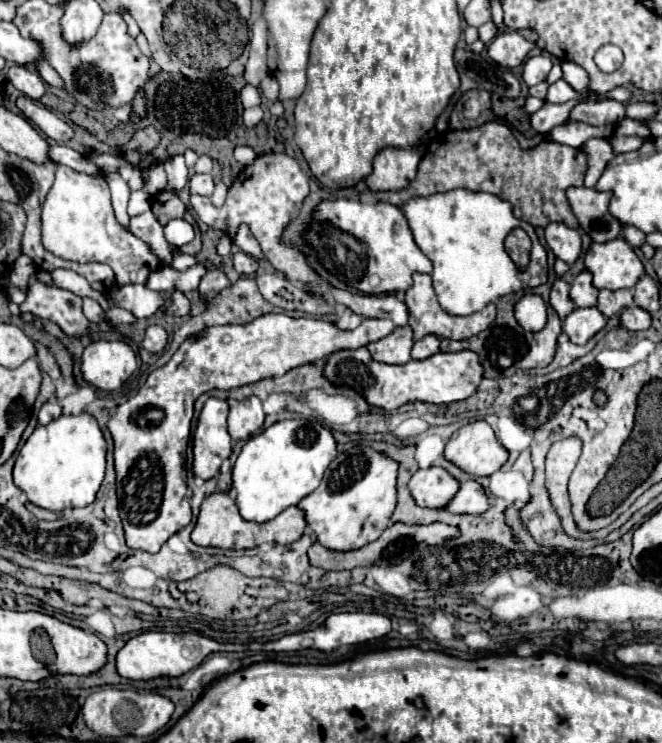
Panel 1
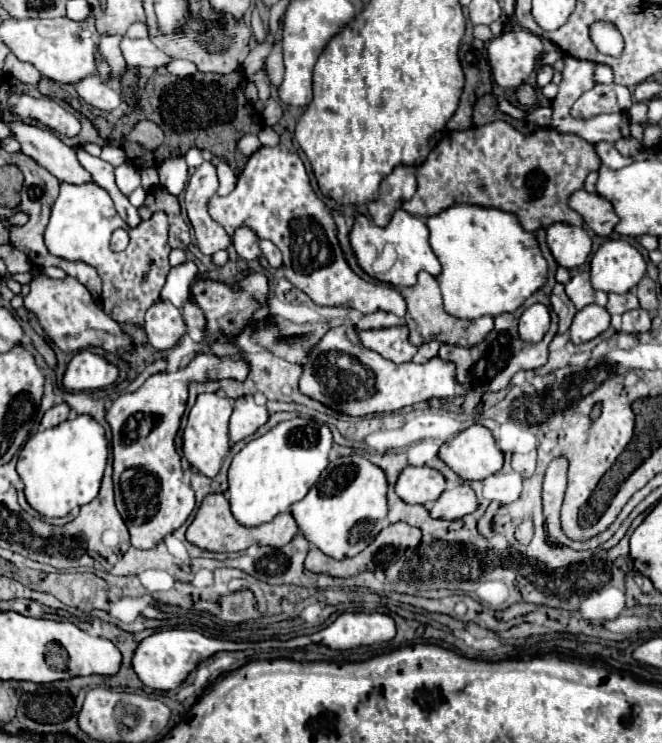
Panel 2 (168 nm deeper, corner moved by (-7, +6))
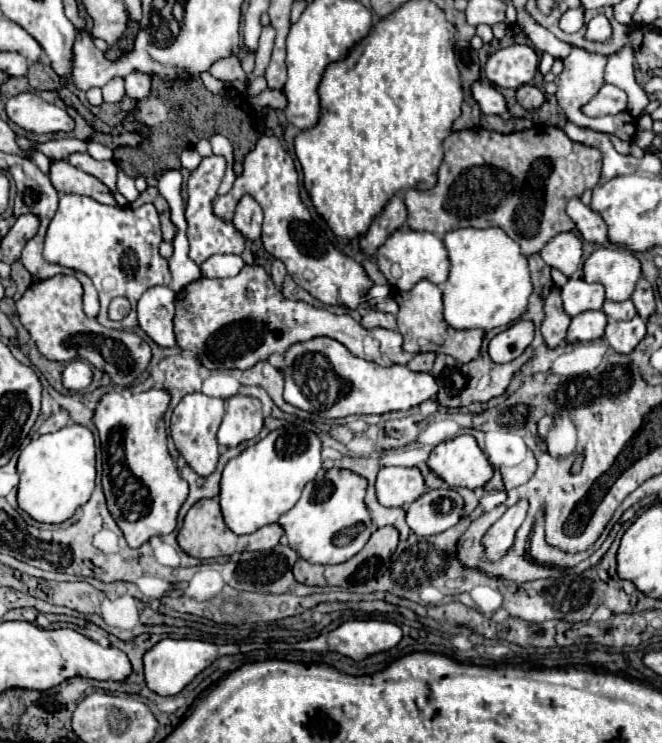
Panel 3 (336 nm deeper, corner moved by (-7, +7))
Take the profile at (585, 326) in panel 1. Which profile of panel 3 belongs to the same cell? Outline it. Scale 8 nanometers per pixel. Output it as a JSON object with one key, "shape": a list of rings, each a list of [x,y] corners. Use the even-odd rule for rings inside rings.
{"shape":[[[589,310],[571,320],[567,330],[567,342],[589,342],[603,336],[607,316],[601,310]]]}

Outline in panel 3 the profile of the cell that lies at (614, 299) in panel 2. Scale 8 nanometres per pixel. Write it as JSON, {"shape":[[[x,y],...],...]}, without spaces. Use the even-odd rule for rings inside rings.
{"shape":[[[625,300],[625,302],[605,302],[603,304],[603,312],[613,318],[613,320],[631,320],[637,312],[635,312],[635,306],[631,300]]]}

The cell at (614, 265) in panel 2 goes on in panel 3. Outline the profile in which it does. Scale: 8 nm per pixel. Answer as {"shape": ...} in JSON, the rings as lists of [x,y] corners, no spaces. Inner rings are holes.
{"shape":[[[595,248],[583,264],[583,280],[603,284],[605,298],[611,302],[629,300],[639,278],[639,260],[623,248]]]}

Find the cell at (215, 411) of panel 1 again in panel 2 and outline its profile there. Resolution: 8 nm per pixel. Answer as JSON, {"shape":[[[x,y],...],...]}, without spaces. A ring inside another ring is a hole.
{"shape":[[[203,393],[197,397],[189,413],[189,421],[183,433],[183,453],[185,459],[203,475],[215,477],[221,469],[225,455],[229,453],[229,417],[233,413],[233,403],[227,397],[219,397],[215,393]]]}

